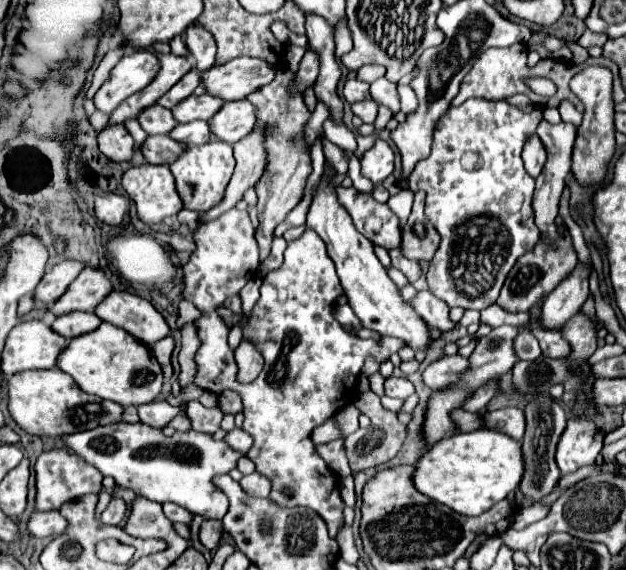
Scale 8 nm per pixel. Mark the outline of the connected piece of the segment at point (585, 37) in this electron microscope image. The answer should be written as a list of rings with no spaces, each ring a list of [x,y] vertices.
[[[585,30],[585,32],[581,34],[581,38],[577,40],[577,44],[583,46],[583,48],[591,48],[591,46],[603,46],[607,40],[609,40],[609,38],[607,38],[605,34],[595,34],[595,32]]]

